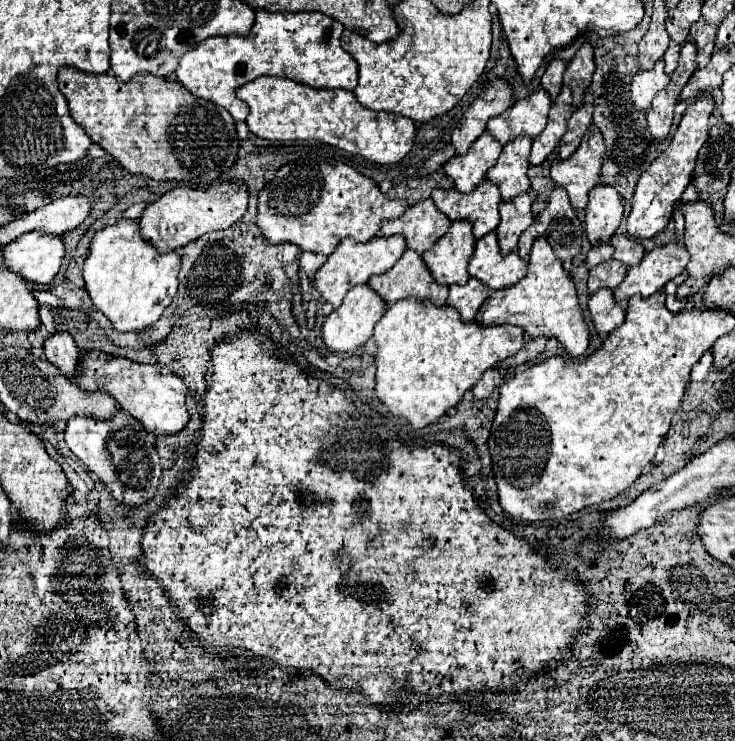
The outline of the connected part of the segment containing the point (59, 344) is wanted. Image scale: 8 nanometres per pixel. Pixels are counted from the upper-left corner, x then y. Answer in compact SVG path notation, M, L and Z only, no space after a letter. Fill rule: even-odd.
M56 333L48 337L44 341L44 353L64 377L76 381L76 373L80 371L80 349L70 333Z

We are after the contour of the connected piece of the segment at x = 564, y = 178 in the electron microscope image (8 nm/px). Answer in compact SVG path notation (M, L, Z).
M590 131L584 135L576 153L562 161L556 159L550 169L550 179L568 191L572 207L584 209L588 203L588 191L598 185L598 175L602 169L604 141L600 131Z

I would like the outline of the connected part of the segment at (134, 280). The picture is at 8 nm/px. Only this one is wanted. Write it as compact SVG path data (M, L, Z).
M120 219L96 231L90 241L90 253L84 263L86 291L98 311L102 311L116 331L142 333L146 327L156 323L162 311L172 303L178 289L180 255L160 255L152 249L138 233L138 223Z

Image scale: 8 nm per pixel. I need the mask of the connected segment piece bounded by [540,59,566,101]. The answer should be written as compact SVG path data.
M556 59L556 61L552 61L548 65L546 73L542 75L542 81L540 81L542 83L542 89L548 91L548 95L550 95L552 101L558 97L558 93L562 89L562 75L564 75L564 71L566 71L566 63Z

